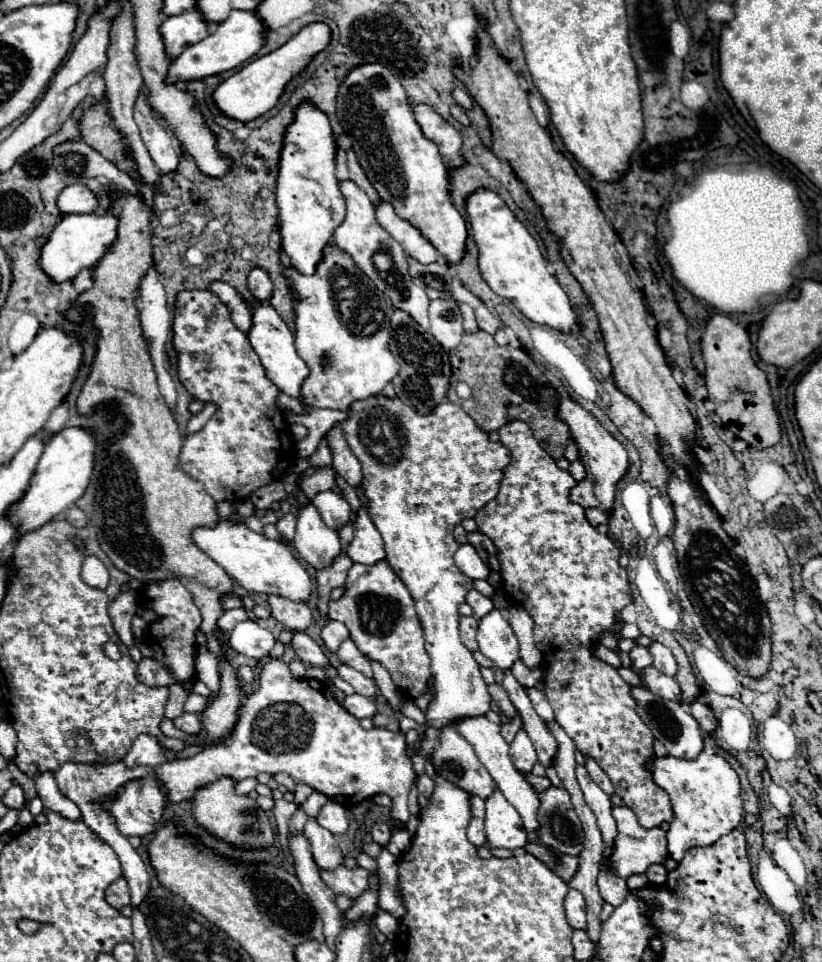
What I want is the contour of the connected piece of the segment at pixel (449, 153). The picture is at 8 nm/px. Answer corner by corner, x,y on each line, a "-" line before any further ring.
419,104
413,106
415,112
415,120
423,132
423,136
427,136
427,140
435,142
441,156
447,160
449,168
459,168
465,164
463,152
461,152
461,134
447,122
443,120
431,106

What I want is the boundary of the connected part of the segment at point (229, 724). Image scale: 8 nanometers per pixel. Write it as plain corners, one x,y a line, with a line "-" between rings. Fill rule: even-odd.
113,196
113,202
121,206
117,240
95,266
95,286
77,298
81,306
91,306
93,322
99,328
97,354
81,396
77,398
77,408
81,414
89,414
99,402
117,402
119,412
127,414
131,426
107,446
105,462
97,478
93,524
103,552
119,570
139,582
179,576
183,586
193,594
195,606
203,616
201,632
207,636
205,646
209,652
219,654
219,692
209,700
205,710
199,712
207,740
217,744
231,736
243,704
237,672
223,658
223,646
217,640
217,620
225,612
221,602
233,592
233,578
199,550
191,538
195,528
213,528
221,516
217,512
217,502
207,494
203,484
195,482
179,466
183,438
159,392
153,362
141,332
139,310
131,296
153,262
153,210
139,196

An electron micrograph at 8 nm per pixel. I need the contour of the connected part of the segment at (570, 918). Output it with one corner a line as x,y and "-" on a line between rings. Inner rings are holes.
569,890
567,898
565,898
565,914
567,914
567,922
571,928
581,928
581,930
587,928
585,900
579,890

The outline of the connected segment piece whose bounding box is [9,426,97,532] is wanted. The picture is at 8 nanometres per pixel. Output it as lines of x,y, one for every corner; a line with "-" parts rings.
77,426
63,428
47,442
45,452
37,464
37,472
31,478
27,494
9,510
11,520
17,524
21,532
31,532
45,526
51,518
57,518
85,494
93,476
95,448
97,448
95,430
85,430

